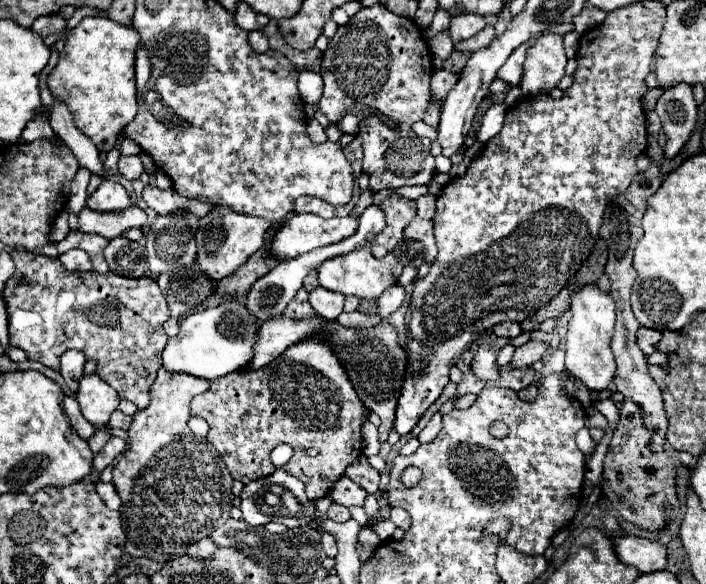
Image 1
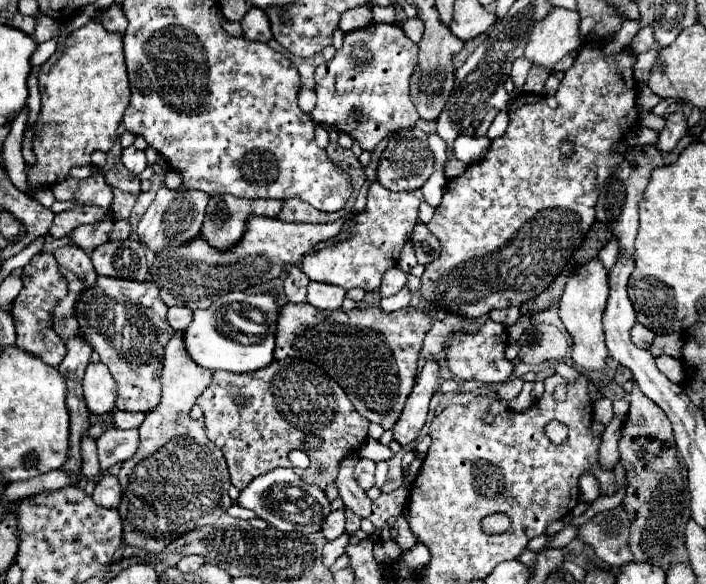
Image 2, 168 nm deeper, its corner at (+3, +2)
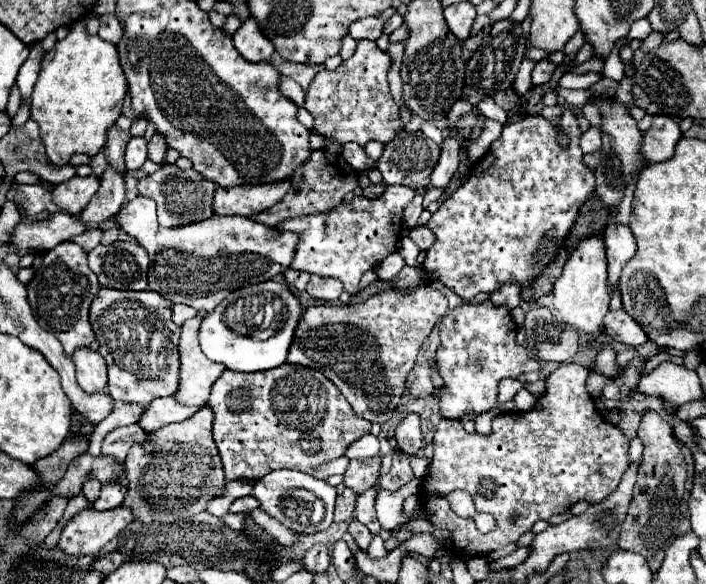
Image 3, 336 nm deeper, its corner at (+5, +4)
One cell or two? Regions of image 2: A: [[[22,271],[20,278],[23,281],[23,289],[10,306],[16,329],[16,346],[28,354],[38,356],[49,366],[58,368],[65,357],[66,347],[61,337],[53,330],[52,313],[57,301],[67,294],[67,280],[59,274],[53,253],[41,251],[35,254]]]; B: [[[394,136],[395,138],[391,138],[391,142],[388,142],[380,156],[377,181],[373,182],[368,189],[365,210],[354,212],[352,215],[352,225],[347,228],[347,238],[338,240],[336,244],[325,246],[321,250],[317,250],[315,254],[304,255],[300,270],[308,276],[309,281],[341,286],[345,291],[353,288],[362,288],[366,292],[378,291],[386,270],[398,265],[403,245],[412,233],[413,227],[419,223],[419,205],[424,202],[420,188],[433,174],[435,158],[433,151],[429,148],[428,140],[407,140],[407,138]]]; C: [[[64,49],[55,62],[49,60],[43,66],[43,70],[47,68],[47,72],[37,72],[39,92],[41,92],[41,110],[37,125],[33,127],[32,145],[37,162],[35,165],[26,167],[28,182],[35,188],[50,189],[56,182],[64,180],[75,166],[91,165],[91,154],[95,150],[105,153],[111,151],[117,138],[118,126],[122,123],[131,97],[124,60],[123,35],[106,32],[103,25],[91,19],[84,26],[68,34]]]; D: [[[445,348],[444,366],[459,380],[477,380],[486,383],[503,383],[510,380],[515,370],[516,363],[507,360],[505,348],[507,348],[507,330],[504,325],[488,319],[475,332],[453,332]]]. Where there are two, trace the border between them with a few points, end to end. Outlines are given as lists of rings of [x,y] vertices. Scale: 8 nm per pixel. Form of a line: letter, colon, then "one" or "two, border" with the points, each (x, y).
A: one
B: two, border (376, 182), (378, 181), (391, 190), (419, 189)
C: one
D: one

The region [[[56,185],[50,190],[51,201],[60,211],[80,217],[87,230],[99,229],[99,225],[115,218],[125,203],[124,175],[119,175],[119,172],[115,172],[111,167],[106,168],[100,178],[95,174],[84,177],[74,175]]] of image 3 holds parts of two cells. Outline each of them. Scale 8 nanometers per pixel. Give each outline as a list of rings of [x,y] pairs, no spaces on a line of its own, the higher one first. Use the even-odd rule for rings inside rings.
[[[111,167],[106,168],[100,177],[99,190],[91,202],[81,211],[80,219],[87,230],[99,229],[99,225],[118,215],[125,203],[124,175],[119,175]]]
[[[95,174],[89,176],[72,176],[65,182],[56,184],[51,191],[51,201],[60,211],[80,217],[81,211],[90,204],[100,187],[100,178]]]

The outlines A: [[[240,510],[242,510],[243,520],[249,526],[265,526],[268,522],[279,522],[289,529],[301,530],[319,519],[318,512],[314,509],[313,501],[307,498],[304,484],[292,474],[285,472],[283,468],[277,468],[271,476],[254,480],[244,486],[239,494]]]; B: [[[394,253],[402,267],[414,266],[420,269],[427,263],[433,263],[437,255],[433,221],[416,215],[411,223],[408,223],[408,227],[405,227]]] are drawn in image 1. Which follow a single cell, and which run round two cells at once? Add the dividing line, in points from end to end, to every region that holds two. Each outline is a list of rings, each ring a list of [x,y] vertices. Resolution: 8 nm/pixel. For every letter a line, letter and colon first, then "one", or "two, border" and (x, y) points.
A: one
B: one

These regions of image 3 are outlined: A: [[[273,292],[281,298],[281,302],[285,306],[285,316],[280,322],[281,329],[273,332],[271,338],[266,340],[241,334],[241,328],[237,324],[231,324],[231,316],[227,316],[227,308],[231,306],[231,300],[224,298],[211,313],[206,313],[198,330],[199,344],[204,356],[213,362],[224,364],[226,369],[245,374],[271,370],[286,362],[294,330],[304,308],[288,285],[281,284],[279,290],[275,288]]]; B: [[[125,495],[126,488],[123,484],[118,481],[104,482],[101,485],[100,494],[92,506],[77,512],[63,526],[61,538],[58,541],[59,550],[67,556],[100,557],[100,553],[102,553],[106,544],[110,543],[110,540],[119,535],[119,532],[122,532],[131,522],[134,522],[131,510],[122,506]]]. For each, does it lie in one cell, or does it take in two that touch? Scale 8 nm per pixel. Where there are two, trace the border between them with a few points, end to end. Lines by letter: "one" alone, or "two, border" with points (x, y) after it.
A: one
B: two, border (121, 505), (101, 510), (91, 507)

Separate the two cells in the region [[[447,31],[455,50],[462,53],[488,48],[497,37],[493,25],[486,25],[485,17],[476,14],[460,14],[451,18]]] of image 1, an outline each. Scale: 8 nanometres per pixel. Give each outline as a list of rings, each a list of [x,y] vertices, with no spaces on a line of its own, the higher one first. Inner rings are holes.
[[[460,14],[451,18],[447,29],[453,44],[459,44],[472,36],[476,36],[485,28],[485,17],[476,14]]]
[[[485,25],[485,28],[481,32],[478,32],[476,36],[472,36],[472,38],[468,38],[468,40],[456,44],[455,50],[462,53],[474,53],[477,52],[477,50],[488,48],[496,37],[496,30],[494,30],[493,25]]]

